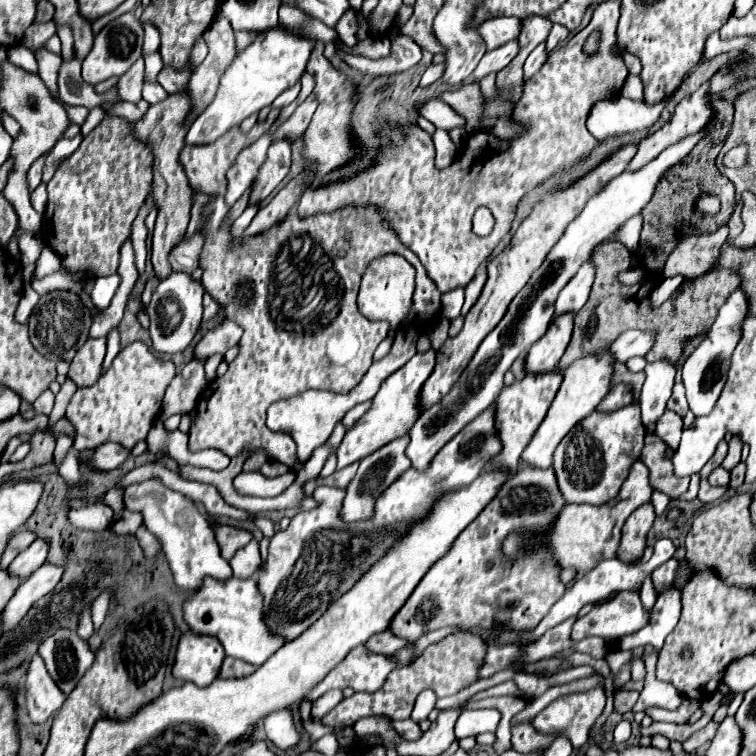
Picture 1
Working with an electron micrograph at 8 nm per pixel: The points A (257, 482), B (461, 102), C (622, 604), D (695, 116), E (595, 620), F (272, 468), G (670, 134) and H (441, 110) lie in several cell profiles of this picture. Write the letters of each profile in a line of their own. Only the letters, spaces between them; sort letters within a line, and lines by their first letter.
A
B
C E
D G
F
H

